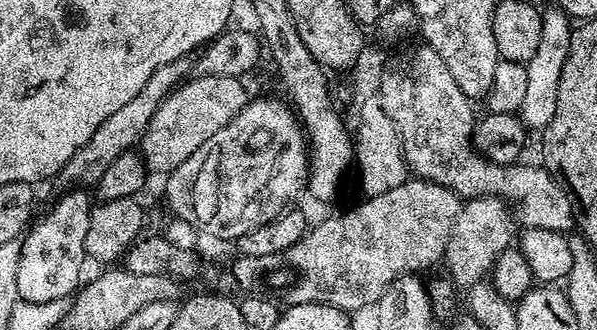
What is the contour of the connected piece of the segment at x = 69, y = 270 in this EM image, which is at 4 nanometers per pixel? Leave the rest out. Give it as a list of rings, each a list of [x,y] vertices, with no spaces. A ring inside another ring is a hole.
[[[68,188],[64,191],[65,194],[41,218],[39,215],[29,225],[20,242],[18,296],[21,302],[63,303],[71,299],[81,285],[80,273],[86,263],[84,241],[90,228],[90,212],[94,202],[87,189]]]

